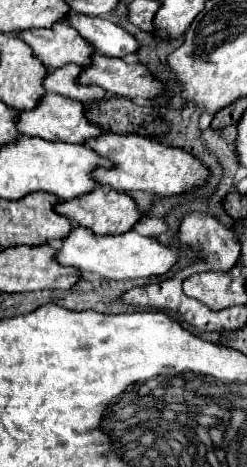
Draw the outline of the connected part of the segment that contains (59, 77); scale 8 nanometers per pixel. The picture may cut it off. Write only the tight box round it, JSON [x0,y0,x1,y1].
[43,63,105,104]

